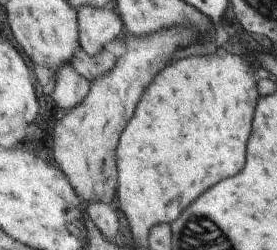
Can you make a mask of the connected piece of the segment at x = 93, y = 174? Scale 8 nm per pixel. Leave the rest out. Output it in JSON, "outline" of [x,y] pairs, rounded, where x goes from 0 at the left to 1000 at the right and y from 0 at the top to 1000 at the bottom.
{"outline":[[[610,108],[534,148],[484,148],[455,172],[455,212],[426,232],[404,292],[368,300],[329,332],[325,372],[296,420],[267,428],[195,512],[191,636],[296,784],[307,816],[394,812],[426,780],[422,596],[440,532],[491,452],[491,428],[556,308],[614,252],[643,196],[722,156],[715,116]]]}

